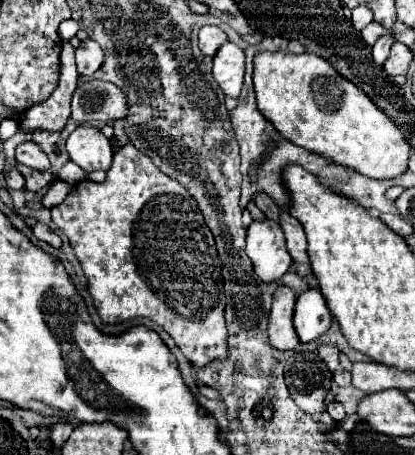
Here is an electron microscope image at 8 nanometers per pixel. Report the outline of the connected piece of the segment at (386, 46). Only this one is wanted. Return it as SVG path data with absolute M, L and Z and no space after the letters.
M383 35L383 37L379 37L377 43L373 45L373 59L375 59L375 65L377 65L377 67L383 67L383 65L385 65L393 41L395 41L393 35Z

